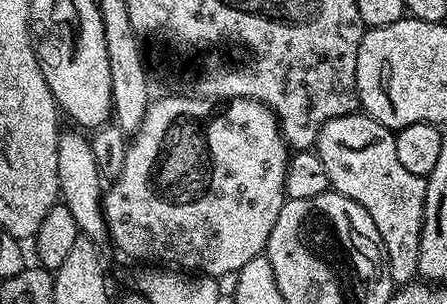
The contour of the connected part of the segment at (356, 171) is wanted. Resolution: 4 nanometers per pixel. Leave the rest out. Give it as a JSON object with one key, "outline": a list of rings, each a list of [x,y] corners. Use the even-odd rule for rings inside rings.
{"outline":[[[364,112],[348,113],[323,123],[315,151],[319,159],[323,159],[323,167],[327,167],[330,186],[362,205],[367,215],[371,215],[381,236],[381,246],[385,249],[394,286],[410,284],[417,277],[425,178],[411,175],[411,171],[399,163],[394,130],[383,127]],[[396,205],[409,213],[405,221],[397,221]]]}

